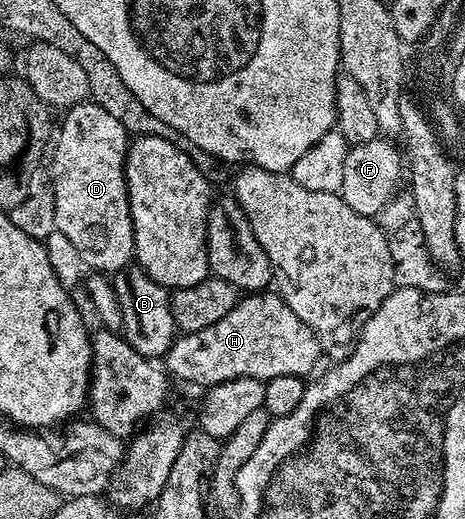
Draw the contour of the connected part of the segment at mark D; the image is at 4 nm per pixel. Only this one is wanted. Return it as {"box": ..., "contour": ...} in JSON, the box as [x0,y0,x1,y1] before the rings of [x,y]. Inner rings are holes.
{"box":[48,102,134,274],"contour":[[[93,102],[65,109],[63,116],[62,129],[57,129],[52,144],[54,161],[48,164],[56,198],[56,229],[76,246],[87,269],[113,274],[134,260],[134,227],[126,193],[128,133],[108,110]]]}

